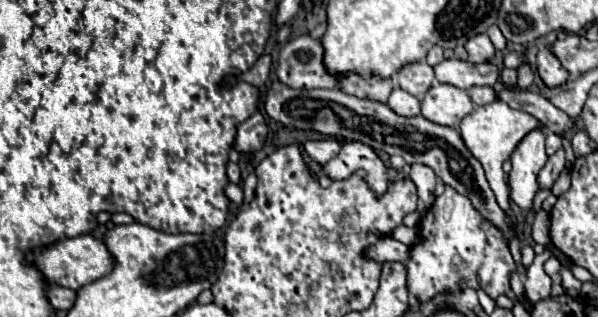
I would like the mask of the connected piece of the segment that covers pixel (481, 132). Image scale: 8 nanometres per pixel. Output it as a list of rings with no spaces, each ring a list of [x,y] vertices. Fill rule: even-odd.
[[[495,100],[495,102],[485,104],[485,106],[475,106],[473,112],[467,114],[461,120],[461,124],[459,124],[459,134],[461,134],[467,150],[483,164],[487,180],[489,180],[489,184],[491,184],[501,208],[507,214],[513,214],[513,212],[509,210],[509,186],[505,182],[505,174],[503,174],[501,164],[511,156],[511,152],[523,140],[523,136],[527,132],[531,132],[533,128],[539,128],[539,126],[541,124],[531,114],[515,110],[509,104],[505,104],[503,100]]]

